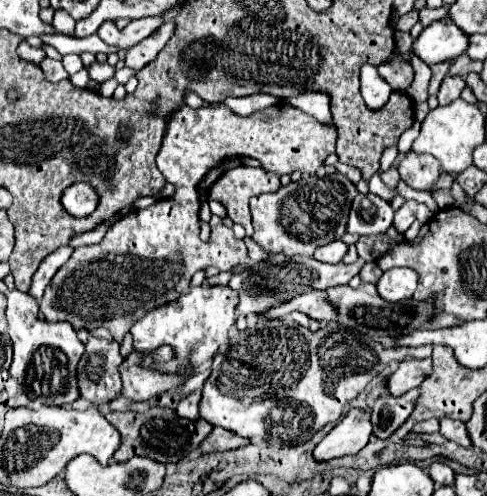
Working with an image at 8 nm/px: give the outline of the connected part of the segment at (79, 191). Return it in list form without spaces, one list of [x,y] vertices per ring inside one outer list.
[[[73,183],[65,189],[61,201],[69,215],[91,215],[99,203],[99,197],[89,183]]]

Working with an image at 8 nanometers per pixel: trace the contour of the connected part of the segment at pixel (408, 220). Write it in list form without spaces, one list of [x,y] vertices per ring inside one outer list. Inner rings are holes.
[[[413,199],[405,201],[405,205],[395,213],[395,221],[393,221],[395,229],[405,233],[411,227],[411,223],[415,221],[415,211],[417,211],[417,201],[413,201]]]

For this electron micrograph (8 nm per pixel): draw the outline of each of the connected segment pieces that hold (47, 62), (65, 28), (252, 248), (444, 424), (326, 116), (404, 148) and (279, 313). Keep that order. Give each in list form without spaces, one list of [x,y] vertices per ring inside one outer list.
[[[47,57],[47,59],[43,59],[41,69],[43,69],[47,81],[51,81],[51,83],[59,83],[59,81],[63,81],[63,79],[69,79],[69,75],[67,75],[67,71],[63,69],[61,61],[53,61],[53,59]]]
[[[57,9],[57,11],[55,11],[55,17],[53,17],[53,27],[57,29],[57,33],[73,35],[75,21],[69,17],[69,13],[65,13],[63,9]]]
[[[245,237],[245,243],[247,243],[247,249],[249,249],[249,257],[251,257],[255,263],[267,259],[267,253],[265,253],[265,251],[263,251],[251,237]]]
[[[441,419],[441,435],[445,435],[447,439],[463,445],[463,447],[471,447],[471,441],[469,441],[469,433],[465,429],[465,423],[461,421],[455,421],[455,419]]]
[[[303,93],[297,97],[287,99],[289,105],[299,107],[307,115],[315,117],[317,121],[325,124],[332,123],[331,111],[329,111],[329,95],[327,93]]]
[[[415,121],[414,124],[403,132],[399,137],[397,147],[400,153],[407,153],[411,150],[411,146],[416,137],[418,137],[420,132],[421,123]]]
[[[313,291],[313,293],[303,293],[279,307],[269,309],[265,315],[271,319],[279,319],[291,311],[301,311],[307,313],[309,317],[317,319],[323,329],[331,329],[331,323],[337,323],[337,309],[325,301],[325,291]]]

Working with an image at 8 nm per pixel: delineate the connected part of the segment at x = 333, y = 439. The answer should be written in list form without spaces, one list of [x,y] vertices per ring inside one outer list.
[[[349,409],[315,447],[313,455],[317,461],[329,461],[343,455],[357,455],[367,445],[371,433],[373,425],[369,421],[369,411]]]

